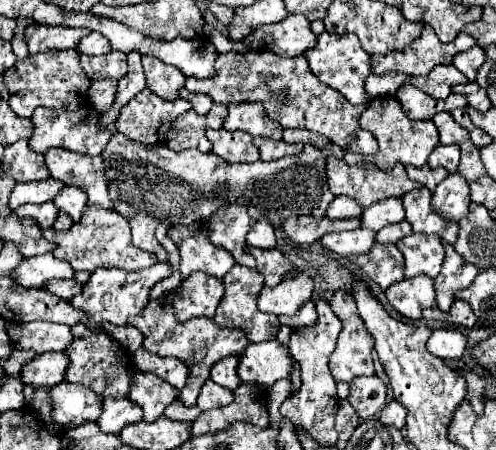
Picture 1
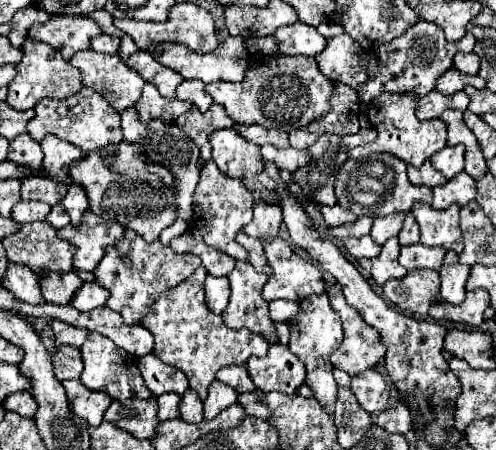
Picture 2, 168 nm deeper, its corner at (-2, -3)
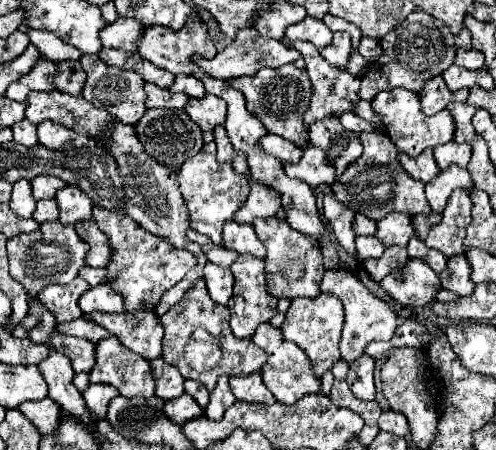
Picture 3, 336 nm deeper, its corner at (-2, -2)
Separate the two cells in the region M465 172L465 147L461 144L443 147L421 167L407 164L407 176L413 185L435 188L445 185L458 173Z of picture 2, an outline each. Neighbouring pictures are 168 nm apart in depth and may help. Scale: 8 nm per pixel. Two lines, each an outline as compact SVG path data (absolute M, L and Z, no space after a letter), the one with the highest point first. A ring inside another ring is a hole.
M461 144L443 147L429 159L436 171L449 180L458 173L465 172L465 147Z
M427 160L421 167L414 167L407 164L407 176L413 185L422 185L435 188L445 185L449 181L442 173L436 171L431 161Z

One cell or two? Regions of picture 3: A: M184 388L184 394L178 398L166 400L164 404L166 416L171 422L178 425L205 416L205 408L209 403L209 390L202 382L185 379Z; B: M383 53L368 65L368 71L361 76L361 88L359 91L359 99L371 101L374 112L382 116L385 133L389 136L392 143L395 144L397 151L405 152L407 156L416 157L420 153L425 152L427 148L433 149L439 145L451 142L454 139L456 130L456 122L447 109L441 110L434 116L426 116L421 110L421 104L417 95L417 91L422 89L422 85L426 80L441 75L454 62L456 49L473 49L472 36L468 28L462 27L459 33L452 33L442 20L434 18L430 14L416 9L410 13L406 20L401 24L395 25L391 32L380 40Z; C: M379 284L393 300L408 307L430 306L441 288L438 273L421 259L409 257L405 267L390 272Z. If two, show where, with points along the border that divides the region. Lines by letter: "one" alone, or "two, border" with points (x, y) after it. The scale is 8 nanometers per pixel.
A: two, border (184, 393), (188, 393), (204, 409)
B: two, border (416, 93), (402, 87), (394, 87), (389, 90), (380, 91), (371, 101)
C: one

